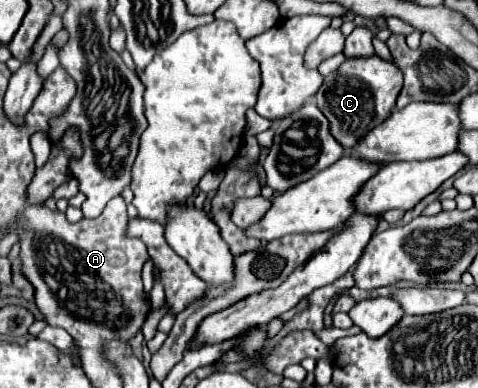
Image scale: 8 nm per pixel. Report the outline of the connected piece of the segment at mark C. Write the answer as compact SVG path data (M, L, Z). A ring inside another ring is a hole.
M378 55L366 57L366 59L346 59L332 77L324 79L322 87L316 93L316 105L330 121L332 137L344 149L352 149L352 145L356 145L356 141L360 141L360 137L364 137L364 133L372 131L376 125L380 125L388 119L388 115L392 113L392 109L396 105L396 97L398 97L400 89L402 89L402 73L392 61L384 61Z

